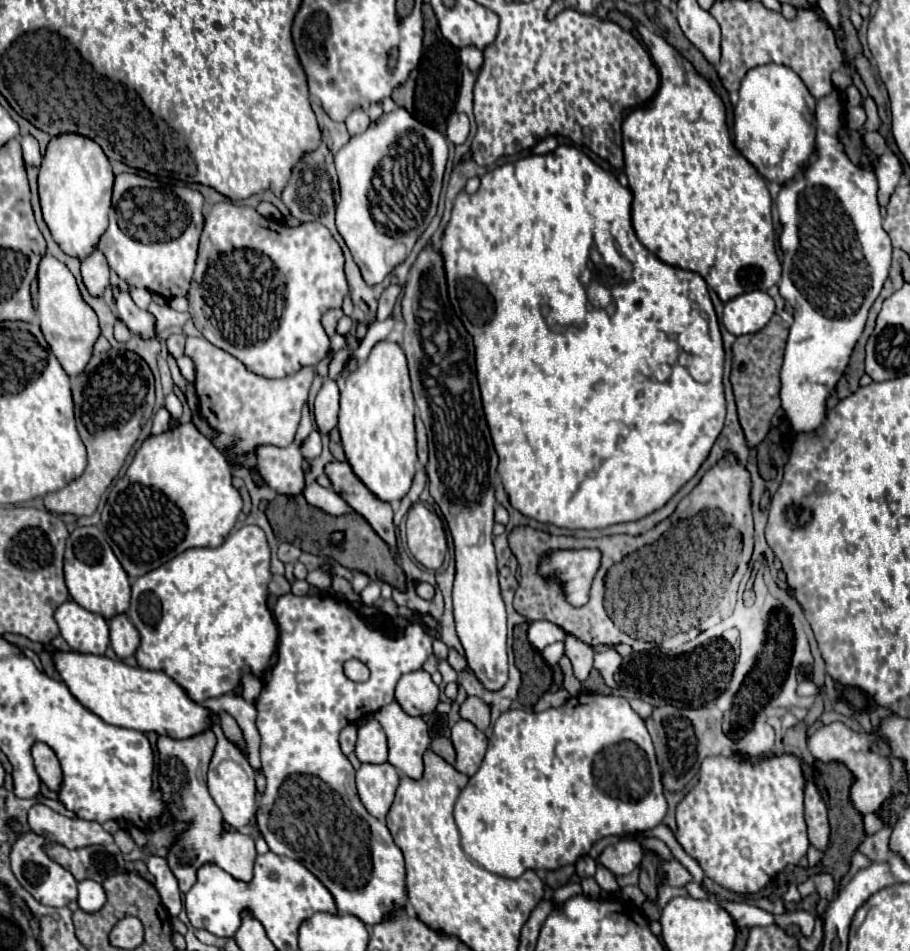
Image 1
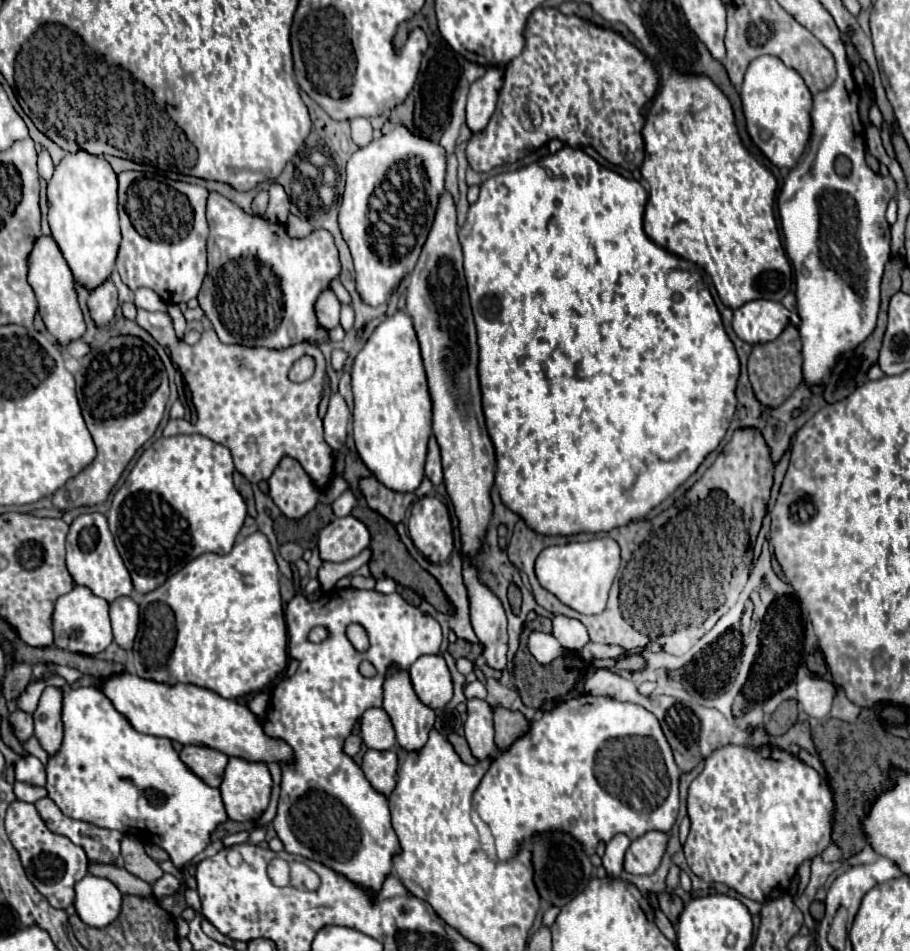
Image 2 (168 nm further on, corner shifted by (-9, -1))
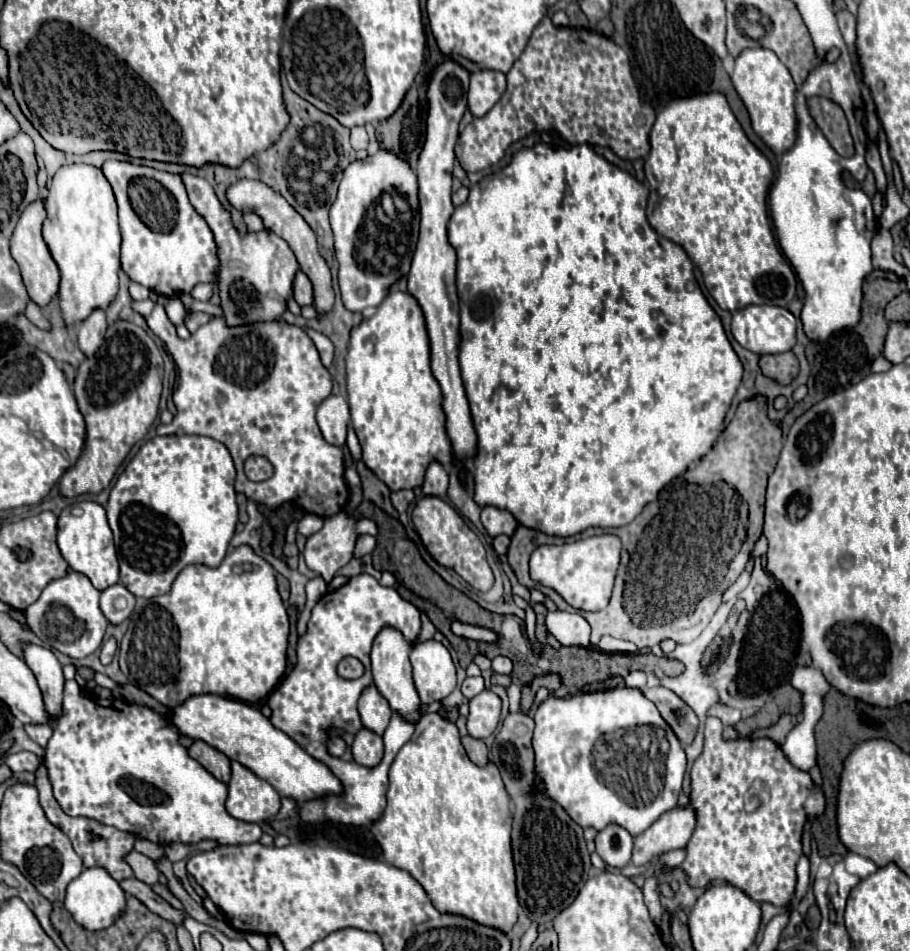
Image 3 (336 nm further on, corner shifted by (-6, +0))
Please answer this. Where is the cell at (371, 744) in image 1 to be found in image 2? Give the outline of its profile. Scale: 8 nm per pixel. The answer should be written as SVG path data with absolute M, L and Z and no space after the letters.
M369 708L361 716L361 738L367 748L389 750L395 748L395 730L383 708Z

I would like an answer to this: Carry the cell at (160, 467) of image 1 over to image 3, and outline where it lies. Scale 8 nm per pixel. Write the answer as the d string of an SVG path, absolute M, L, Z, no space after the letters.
M168 435L154 437L140 447L112 487L106 505L120 561L120 583L134 597L156 597L168 593L172 581L186 565L204 563L208 567L218 567L222 563L238 523L234 477L234 463L226 445L210 437Z

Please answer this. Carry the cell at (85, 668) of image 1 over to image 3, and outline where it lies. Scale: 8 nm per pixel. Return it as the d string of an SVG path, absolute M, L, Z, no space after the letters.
M212 693L190 695L178 707L172 707L164 715L166 723L172 723L180 735L190 739L200 739L210 747L222 751L228 759L242 763L260 779L266 779L282 797L292 797L302 803L326 793L340 793L342 785L334 773L314 757L310 757L296 741L286 733L276 729L270 719L266 719L258 707L230 697L220 697Z

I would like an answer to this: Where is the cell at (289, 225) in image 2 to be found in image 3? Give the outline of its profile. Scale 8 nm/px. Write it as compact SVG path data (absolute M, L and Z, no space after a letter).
M242 179L238 181L236 185L232 185L228 189L228 201L232 207L236 207L238 211L242 213L256 213L262 217L264 221L264 227L274 231L278 237L282 237L290 249L294 251L298 263L300 263L300 269L308 275L308 279L312 281L314 285L314 303L316 303L316 309L320 315L328 313L334 305L334 289L332 289L332 273L324 261L324 257L318 253L318 243L316 243L316 235L314 231L310 229L310 225L302 219L300 213L296 213L288 201L278 195L274 189L270 189L268 185L264 185L262 181L250 181L250 179Z

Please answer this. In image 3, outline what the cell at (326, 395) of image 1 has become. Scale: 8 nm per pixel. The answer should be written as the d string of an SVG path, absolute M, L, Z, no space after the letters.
M330 395L322 401L322 405L318 407L318 415L316 415L318 427L324 435L324 439L330 445L342 447L346 443L346 425L350 421L350 409L348 409L348 401L340 395Z

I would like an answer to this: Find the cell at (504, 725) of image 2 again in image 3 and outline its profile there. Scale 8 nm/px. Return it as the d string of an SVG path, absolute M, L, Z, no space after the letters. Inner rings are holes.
M522 711L508 713L492 743L492 761L496 763L506 791L516 807L512 849L520 907L534 923L550 925L554 917L574 901L580 887L586 883L590 871L590 855L586 849L582 827L576 825L560 805L548 801L546 797L530 793L534 781L534 753L530 745L532 731L534 719L530 715ZM518 725L524 725L524 731L520 731Z

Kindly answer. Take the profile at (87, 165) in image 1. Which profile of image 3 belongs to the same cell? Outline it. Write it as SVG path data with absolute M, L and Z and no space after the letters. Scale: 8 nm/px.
M88 163L64 165L56 171L46 199L44 241L60 267L60 307L66 323L82 321L92 309L106 309L118 291L120 229L116 199L100 167Z

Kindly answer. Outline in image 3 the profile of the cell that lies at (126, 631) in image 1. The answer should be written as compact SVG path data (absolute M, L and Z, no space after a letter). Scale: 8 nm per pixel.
M112 585L100 595L100 609L112 625L120 625L134 611L134 595L122 585Z

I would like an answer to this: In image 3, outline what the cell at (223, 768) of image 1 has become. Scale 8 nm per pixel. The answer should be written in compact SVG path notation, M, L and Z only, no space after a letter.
M232 761L232 779L228 781L226 811L246 823L262 823L280 809L278 791L264 779L256 777L244 765Z

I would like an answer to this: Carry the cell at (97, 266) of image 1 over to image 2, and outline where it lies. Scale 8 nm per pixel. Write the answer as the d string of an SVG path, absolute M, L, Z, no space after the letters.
M107 280L105 286L99 286L97 290L93 290L93 294L89 294L87 308L97 326L107 326L113 320L117 308L117 288L111 280Z

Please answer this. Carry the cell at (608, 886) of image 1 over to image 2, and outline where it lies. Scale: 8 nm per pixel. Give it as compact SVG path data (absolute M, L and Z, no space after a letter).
M615 834L607 842L607 848L603 854L603 866L607 868L607 874L619 876L623 872L623 856L625 856L625 850L629 848L629 844L631 844L631 840L625 834Z

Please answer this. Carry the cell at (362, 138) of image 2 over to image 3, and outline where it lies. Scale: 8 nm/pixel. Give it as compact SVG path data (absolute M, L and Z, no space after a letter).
M352 127L350 129L350 143L356 151L366 149L368 147L368 133L364 127Z

